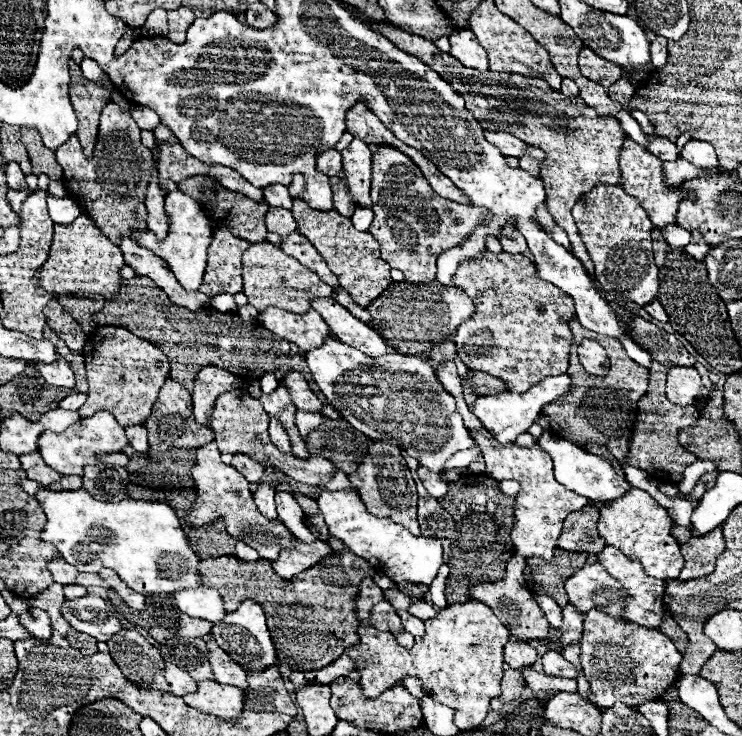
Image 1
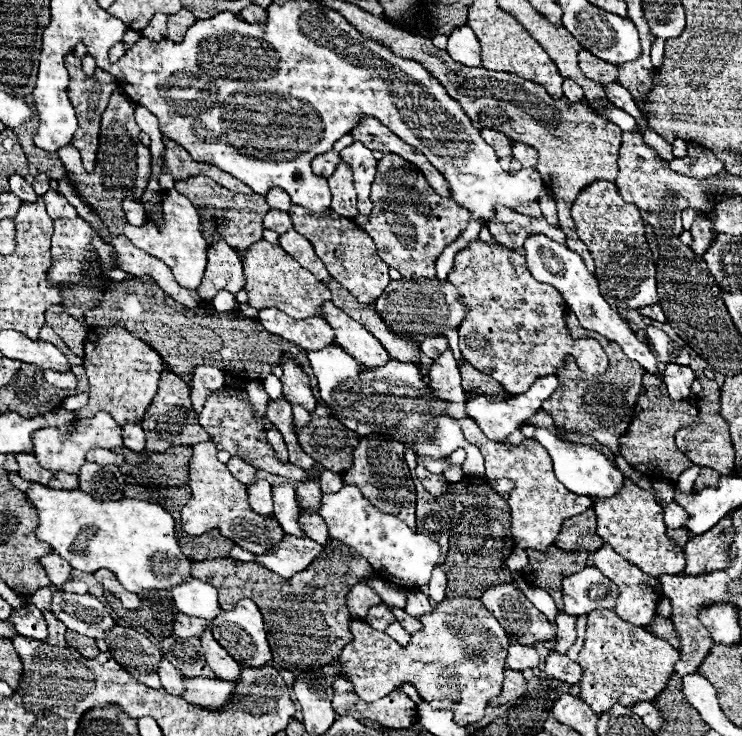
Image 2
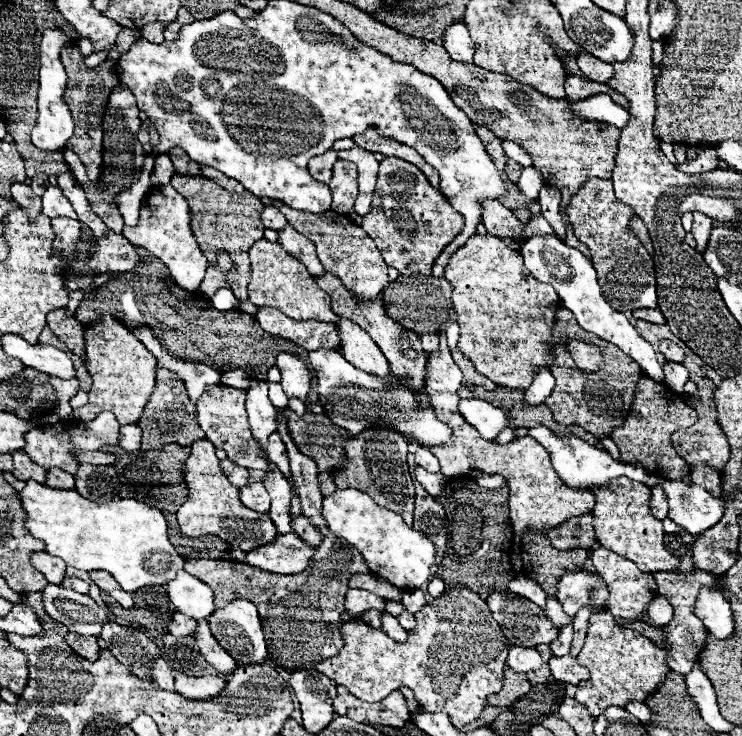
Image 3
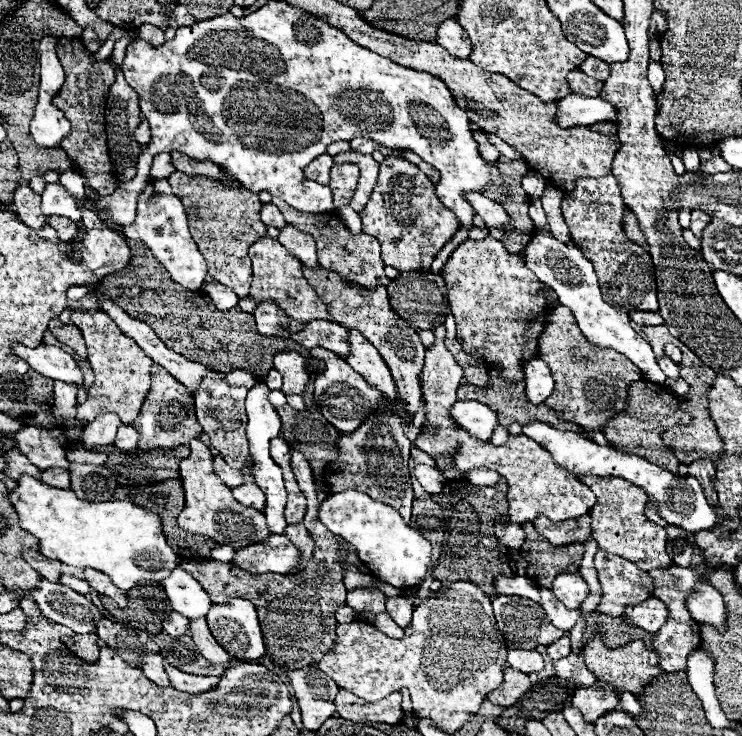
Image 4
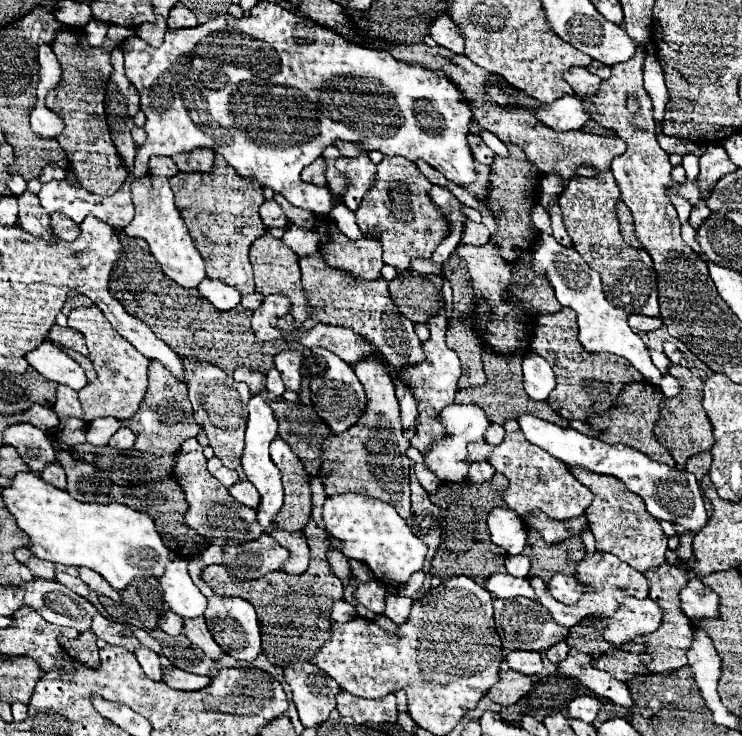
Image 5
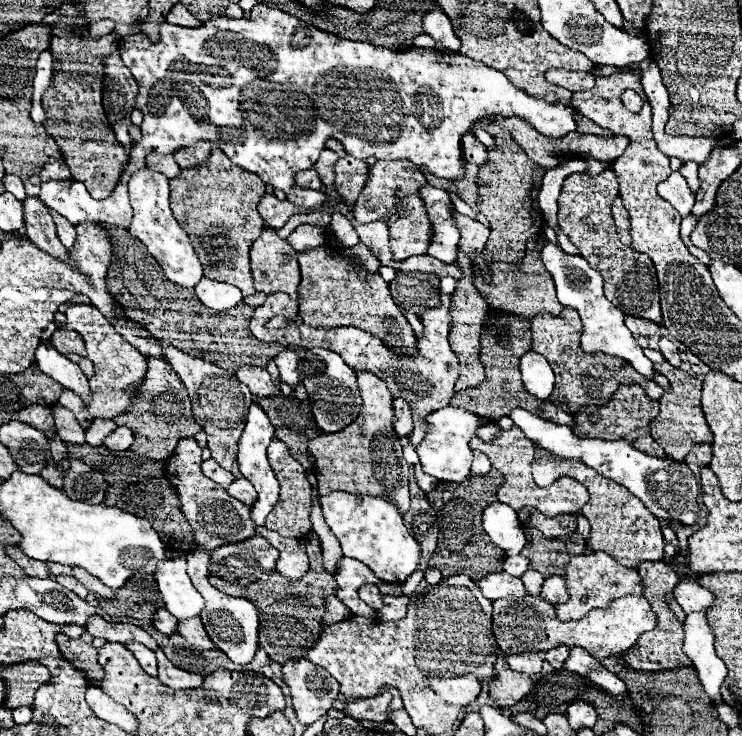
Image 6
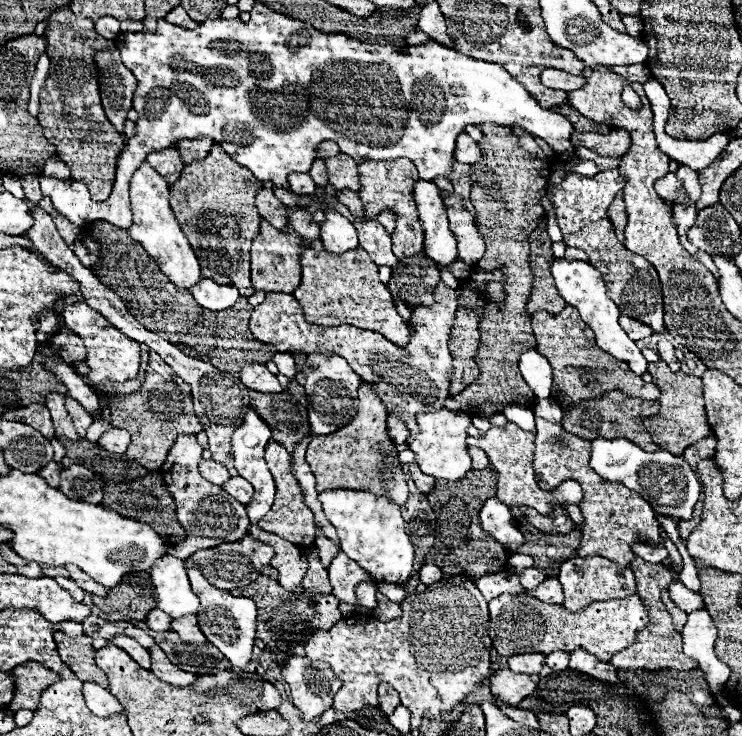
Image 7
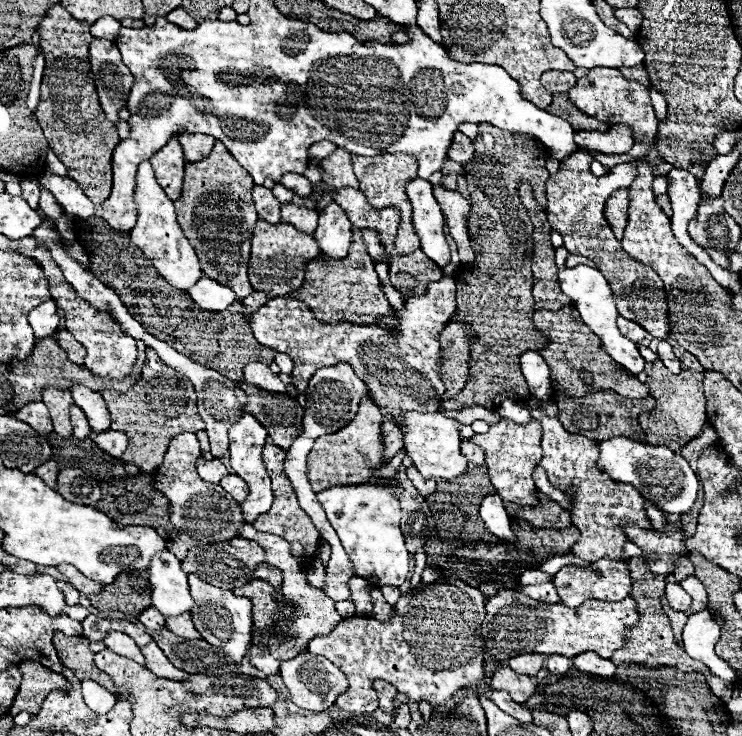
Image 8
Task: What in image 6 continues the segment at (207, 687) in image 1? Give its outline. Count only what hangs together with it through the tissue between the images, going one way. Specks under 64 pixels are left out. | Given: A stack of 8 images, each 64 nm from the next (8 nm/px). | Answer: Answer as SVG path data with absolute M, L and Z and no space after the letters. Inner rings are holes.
M156 650L156 658L158 658L158 678L168 684L170 688L176 690L188 690L188 688L200 688L204 682L204 676L194 674L194 672L186 672L176 668L162 650Z

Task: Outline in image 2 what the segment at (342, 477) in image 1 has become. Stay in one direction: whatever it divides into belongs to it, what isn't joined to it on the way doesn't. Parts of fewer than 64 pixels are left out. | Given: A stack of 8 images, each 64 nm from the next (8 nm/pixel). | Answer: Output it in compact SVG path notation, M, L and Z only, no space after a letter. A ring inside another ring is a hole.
M326 470L320 478L320 484L322 484L322 492L324 494L332 494L332 492L338 492L344 482L342 482L342 476L338 472L332 472L332 470Z

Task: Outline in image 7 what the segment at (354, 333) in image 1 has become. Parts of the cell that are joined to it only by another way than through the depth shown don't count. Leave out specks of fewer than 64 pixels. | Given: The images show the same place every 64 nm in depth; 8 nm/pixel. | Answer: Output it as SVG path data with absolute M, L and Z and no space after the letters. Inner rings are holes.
M370 382L360 384L358 398L358 414L348 426L326 436L314 436L308 444L306 462L316 476L316 488L318 492L336 488L372 492L376 496L390 498L398 506L404 506L408 500L408 484L404 464L398 462L398 446L388 436L386 406Z

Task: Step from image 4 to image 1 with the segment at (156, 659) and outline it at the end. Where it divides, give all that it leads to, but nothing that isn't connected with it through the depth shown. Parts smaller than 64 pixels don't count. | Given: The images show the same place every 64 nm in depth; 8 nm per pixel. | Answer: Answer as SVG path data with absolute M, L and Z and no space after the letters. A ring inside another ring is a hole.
M166 662L166 672L164 672L168 684L170 684L170 692L176 696L186 696L192 692L198 692L198 684L194 678L190 678L188 672L180 670L176 664Z

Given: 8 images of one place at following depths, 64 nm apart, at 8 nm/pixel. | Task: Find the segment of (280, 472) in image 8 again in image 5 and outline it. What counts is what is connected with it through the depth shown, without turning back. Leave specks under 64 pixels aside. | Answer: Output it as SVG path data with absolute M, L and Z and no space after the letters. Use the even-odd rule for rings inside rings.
M280 438L270 444L270 456L280 468L284 482L284 506L276 518L276 526L288 532L302 532L310 516L310 488L308 480L304 480L304 468L290 446Z

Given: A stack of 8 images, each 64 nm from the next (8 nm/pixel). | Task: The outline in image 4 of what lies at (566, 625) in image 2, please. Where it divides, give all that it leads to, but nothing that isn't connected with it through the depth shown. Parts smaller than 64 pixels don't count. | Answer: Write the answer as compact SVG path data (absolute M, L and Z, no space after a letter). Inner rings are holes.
M566 632L560 640L552 642L548 646L548 654L552 660L560 660L560 656L568 656L570 654L570 632Z

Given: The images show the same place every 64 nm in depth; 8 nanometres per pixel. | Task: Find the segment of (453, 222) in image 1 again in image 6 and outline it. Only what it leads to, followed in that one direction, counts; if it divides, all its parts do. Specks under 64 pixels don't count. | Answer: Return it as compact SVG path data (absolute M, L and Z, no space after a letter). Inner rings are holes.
M378 160L372 166L364 192L356 200L356 208L354 208L356 222L370 224L370 222L382 220L388 224L390 252L394 262L404 262L410 256L428 254L434 232L428 220L424 200L420 198L420 188L426 184L428 182L416 164L408 160Z

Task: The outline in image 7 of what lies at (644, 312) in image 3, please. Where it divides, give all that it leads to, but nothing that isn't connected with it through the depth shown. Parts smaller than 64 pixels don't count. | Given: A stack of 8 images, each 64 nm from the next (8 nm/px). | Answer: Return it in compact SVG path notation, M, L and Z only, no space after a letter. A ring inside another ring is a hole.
M622 316L622 318L620 318L620 324L622 324L622 328L628 332L628 336L632 336L632 340L636 340L636 342L642 340L642 338L652 336L652 328L650 328L648 324L642 324L642 322L634 320L634 318Z

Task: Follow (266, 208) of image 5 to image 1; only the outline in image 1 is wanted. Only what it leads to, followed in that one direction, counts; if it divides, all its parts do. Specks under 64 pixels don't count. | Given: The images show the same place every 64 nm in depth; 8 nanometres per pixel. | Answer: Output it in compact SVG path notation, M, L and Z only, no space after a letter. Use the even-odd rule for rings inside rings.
M270 208L266 212L266 228L268 228L268 232L288 236L288 234L296 232L296 220L292 218L292 212L286 208Z

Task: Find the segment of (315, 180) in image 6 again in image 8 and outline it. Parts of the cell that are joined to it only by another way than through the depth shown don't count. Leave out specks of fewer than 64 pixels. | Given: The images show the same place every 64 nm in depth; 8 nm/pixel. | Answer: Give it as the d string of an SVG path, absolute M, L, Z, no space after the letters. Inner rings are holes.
M286 174L282 178L282 186L286 186L288 190L292 190L298 196L310 196L312 194L312 184L302 174Z

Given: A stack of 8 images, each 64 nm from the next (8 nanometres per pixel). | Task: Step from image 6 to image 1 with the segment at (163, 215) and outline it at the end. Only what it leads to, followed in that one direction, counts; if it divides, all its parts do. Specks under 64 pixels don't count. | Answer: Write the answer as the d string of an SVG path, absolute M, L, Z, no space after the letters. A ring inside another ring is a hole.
M168 192L166 194L166 212L172 218L172 228L168 232L168 238L158 244L152 232L144 232L136 236L138 246L144 246L148 250L152 250L154 254L162 256L170 270L174 272L174 276L178 278L178 282L186 288L186 290L198 290L204 278L204 268L206 268L206 250L212 242L212 228L208 224L208 218L202 210L202 206L188 194L184 192Z

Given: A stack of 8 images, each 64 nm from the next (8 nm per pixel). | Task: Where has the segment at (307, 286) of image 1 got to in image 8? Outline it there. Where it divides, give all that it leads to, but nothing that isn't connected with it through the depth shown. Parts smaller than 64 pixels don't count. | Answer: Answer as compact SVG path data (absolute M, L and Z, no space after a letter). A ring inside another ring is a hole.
M258 220L252 236L252 254L248 264L252 288L258 292L266 292L268 296L286 296L298 290L304 282L304 262L314 256L312 252L320 252L316 240L312 236L304 236L292 224L268 224L264 220Z

